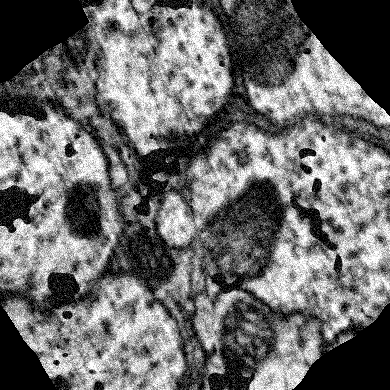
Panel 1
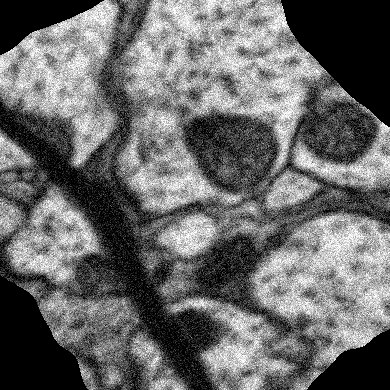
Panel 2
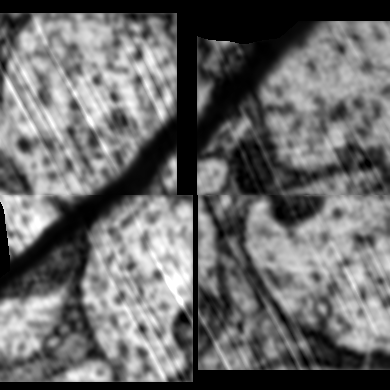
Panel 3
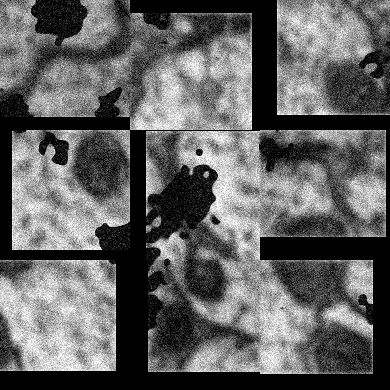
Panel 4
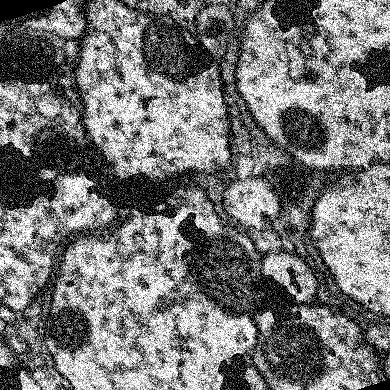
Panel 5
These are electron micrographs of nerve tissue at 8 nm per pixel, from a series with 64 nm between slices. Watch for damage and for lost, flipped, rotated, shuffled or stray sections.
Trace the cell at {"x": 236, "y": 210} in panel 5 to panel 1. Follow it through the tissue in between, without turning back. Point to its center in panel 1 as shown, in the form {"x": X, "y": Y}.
{"x": 176, "y": 223}

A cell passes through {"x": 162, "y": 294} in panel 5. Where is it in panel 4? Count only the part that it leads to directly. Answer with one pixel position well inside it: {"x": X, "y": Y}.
{"x": 96, "y": 281}

